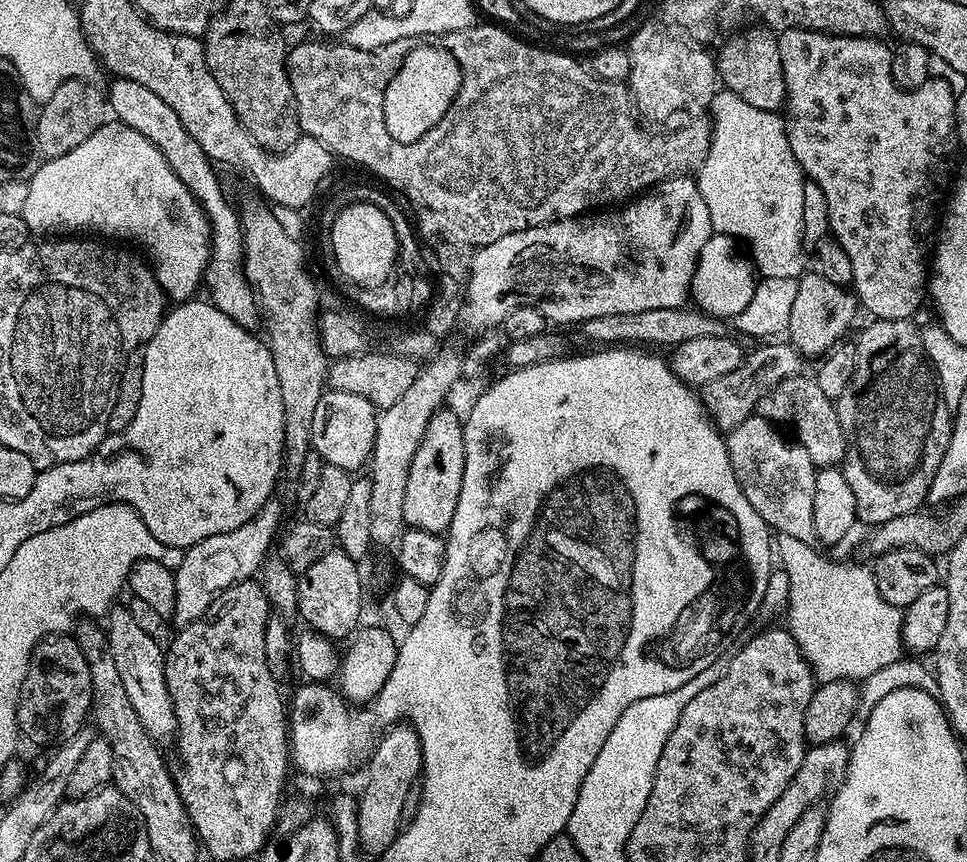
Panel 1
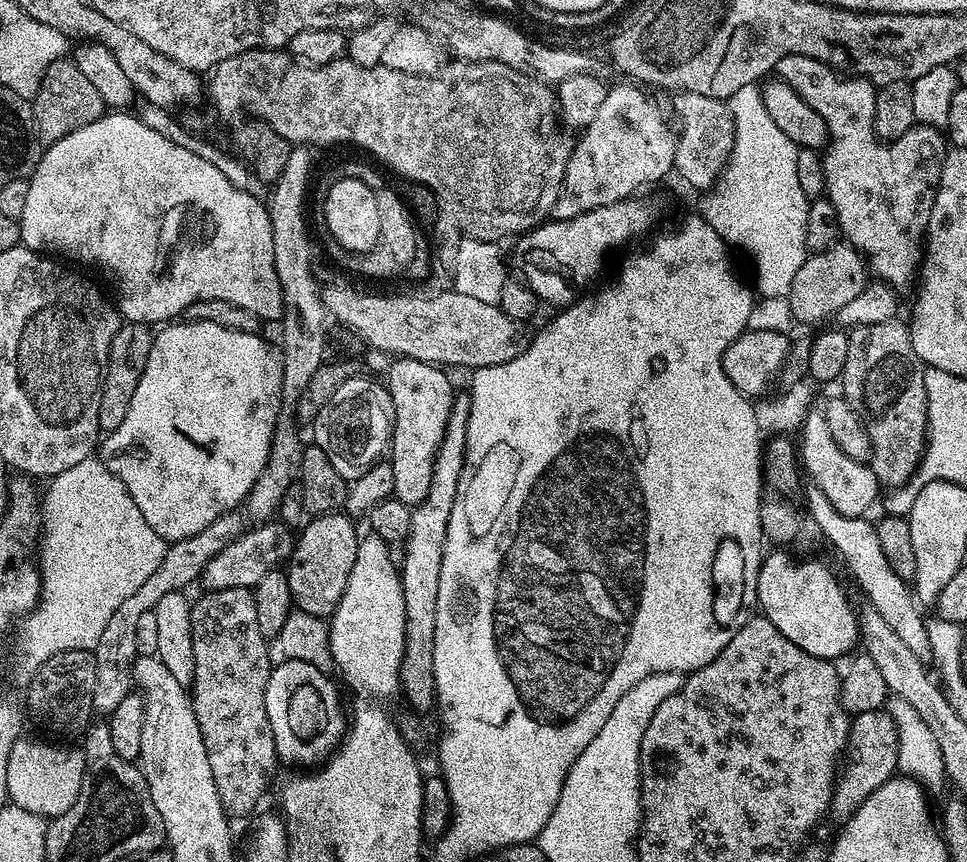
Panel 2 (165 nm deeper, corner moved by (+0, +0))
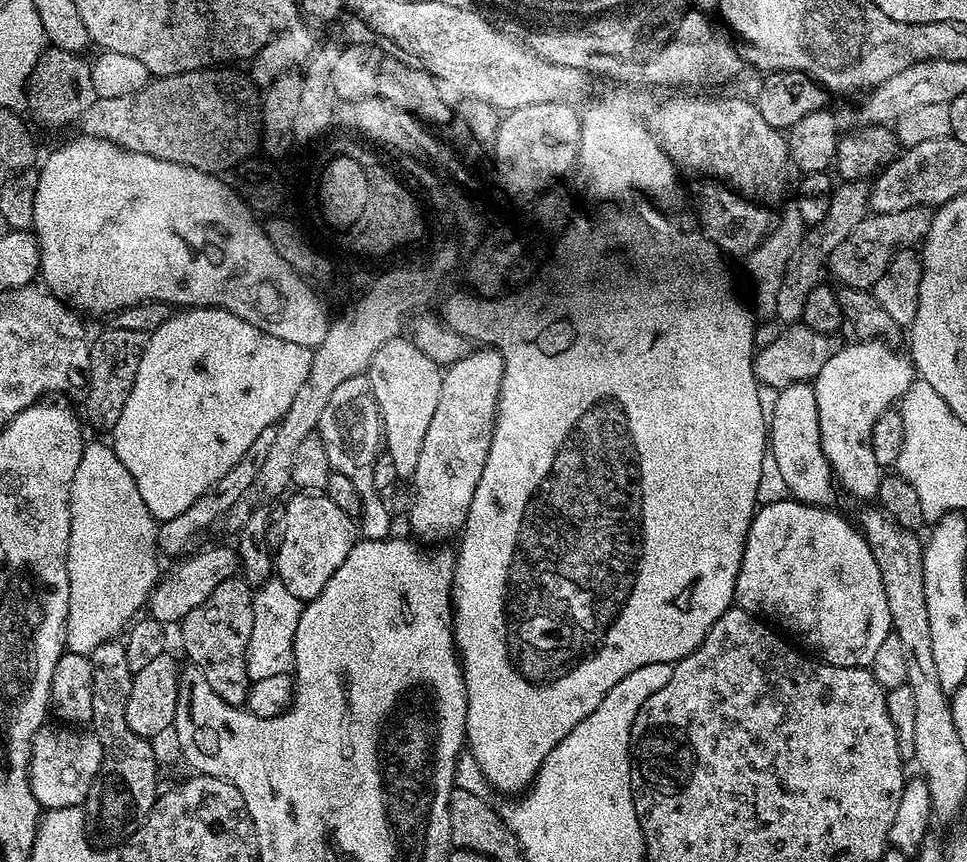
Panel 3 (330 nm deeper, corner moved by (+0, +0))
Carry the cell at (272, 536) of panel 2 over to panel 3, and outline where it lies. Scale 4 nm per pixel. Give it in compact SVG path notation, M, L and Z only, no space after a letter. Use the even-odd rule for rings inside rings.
M235 547L208 548L205 552L196 552L189 560L182 561L169 576L161 575L157 579L156 587L148 597L147 615L165 626L179 625L180 621L186 618L186 614L194 610L194 606L202 606L202 602L206 602L206 598L210 598L210 594L214 594L214 590L222 586L222 582L237 575L237 572Z

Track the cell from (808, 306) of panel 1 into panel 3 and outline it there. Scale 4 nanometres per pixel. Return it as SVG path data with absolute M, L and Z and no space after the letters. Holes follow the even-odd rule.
M914 206L898 214L869 214L855 226L850 236L828 258L827 271L832 271L831 279L845 288L871 289L888 272L888 267L897 252L919 245L930 230L932 217L929 209Z

